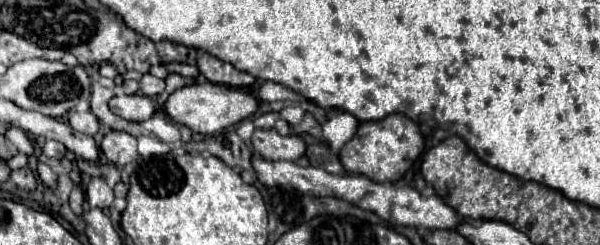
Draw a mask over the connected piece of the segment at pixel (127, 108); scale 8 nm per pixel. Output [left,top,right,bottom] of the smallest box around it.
[110,95,156,121]

